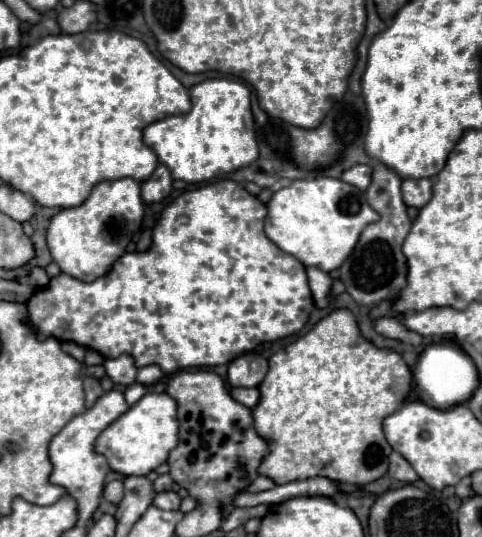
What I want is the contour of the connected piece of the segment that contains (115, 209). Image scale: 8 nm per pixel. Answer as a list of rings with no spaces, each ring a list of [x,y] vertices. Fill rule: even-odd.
[[[126,177],[98,183],[90,197],[70,209],[58,211],[48,227],[48,249],[62,273],[76,277],[78,281],[94,281],[102,277],[110,265],[126,251],[126,245],[134,231],[140,229],[144,215],[144,203],[140,197],[140,183]]]

